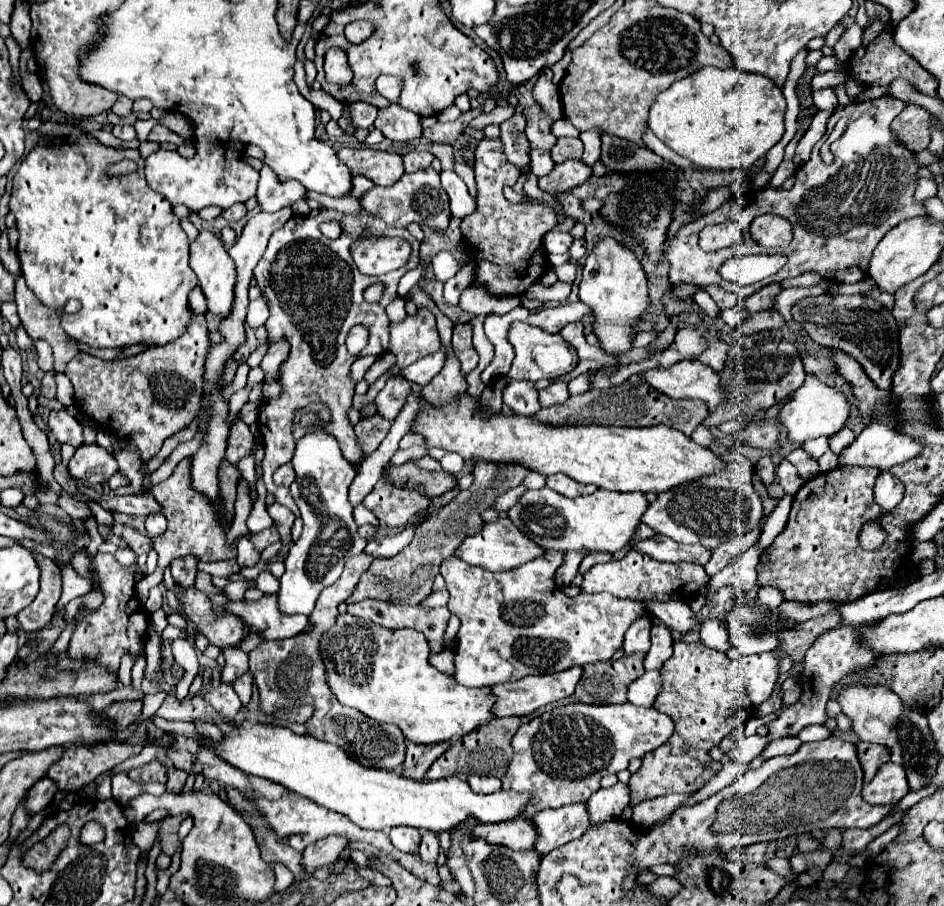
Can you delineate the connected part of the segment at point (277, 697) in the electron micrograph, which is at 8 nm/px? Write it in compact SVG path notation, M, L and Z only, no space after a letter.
M359 555L359 557L351 557L347 563L345 563L345 569L339 577L339 581L335 581L331 587L327 587L321 597L317 599L317 605L313 609L313 613L309 615L309 625L311 625L311 631L301 631L299 635L295 637L289 637L289 639L283 639L283 641L265 641L261 647L257 647L255 651L249 653L249 669L253 671L253 677L255 677L255 685L259 689L259 709L263 715L269 715L273 717L273 713L277 709L291 709L291 707L297 707L297 705L313 705L313 717L305 723L307 727L307 735L311 737L317 737L319 741L329 741L329 743L335 743L335 745L341 745L341 749L345 749L349 753L349 757L357 757L357 761L361 761L361 765L373 765L377 769L395 769L403 763L405 759L405 737L401 733L399 727L395 725L387 725L387 723L377 723L369 717L365 717L363 713L359 713L357 709L351 709L351 707L345 707L341 705L329 685L327 685L327 677L325 677L325 665L323 665L323 659L321 659L321 651L319 651L319 641L323 637L325 631L329 631L335 621L337 621L337 607L347 601L349 593L353 593L353 589L357 587L357 581L361 579L361 573L371 565L373 557L369 555Z

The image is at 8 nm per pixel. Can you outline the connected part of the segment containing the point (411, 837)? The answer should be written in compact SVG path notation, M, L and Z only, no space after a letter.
M393 827L389 837L391 837L391 843L395 845L395 849L399 849L403 853L415 853L417 845L421 841L419 829L413 829L413 827Z

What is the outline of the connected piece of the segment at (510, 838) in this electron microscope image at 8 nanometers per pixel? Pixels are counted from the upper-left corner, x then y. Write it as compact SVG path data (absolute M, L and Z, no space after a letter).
M521 817L513 821L501 821L497 825L477 825L473 835L515 851L533 849L533 841L537 841L537 829L533 829L533 823L529 819Z

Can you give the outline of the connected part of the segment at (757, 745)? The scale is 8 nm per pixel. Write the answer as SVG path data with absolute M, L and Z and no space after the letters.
M835 627L825 631L823 635L817 637L817 641L811 645L811 649L805 655L805 665L801 671L801 695L797 699L797 703L793 705L783 705L777 711L777 719L773 719L771 723L767 723L769 727L769 735L759 737L757 733L753 737L747 737L743 741L737 743L737 747L727 755L729 761L741 761L741 763L751 763L757 753L763 751L763 747L773 741L773 739L781 739L787 735L797 735L803 727L807 725L825 725L827 721L827 713L825 713L825 705L829 701L829 693L833 691L833 685L837 681L841 681L841 677L851 675L851 673L859 673L859 671L867 671L871 667L877 665L877 653L869 653L869 649L865 649L865 645L861 647L861 637L857 637L857 627Z

